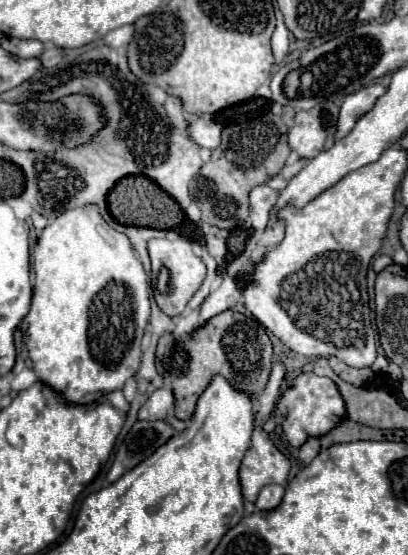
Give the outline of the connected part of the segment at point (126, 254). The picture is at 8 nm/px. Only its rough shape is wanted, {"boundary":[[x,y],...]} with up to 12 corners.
{"boundary":[[98,207],[42,229],[28,355],[78,405],[138,371],[150,283]]}

